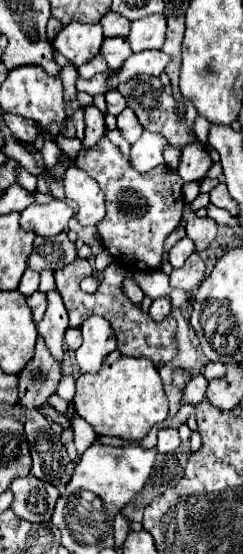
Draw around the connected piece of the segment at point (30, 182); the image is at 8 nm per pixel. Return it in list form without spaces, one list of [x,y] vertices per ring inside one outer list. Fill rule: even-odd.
[[[21,165],[16,169],[17,180],[16,183],[27,189],[28,191],[34,191],[36,189],[37,179],[31,175]]]

